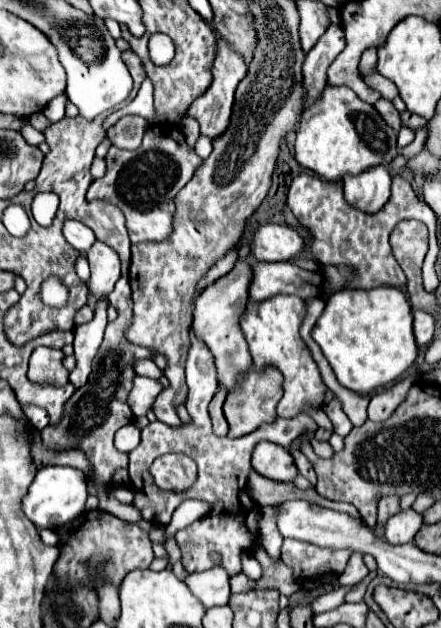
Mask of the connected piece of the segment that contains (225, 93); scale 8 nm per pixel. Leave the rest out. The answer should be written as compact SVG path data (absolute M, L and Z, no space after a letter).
M217 33L217 45L219 45L219 55L213 63L213 83L211 87L207 89L205 95L201 95L199 99L193 101L193 105L189 107L187 115L195 117L199 123L201 123L201 131L205 137L209 139L217 139L225 133L227 125L229 125L229 117L231 117L231 109L233 109L233 95L235 95L235 89L239 85L239 81L245 77L247 73L247 67L245 63L241 61L241 57L237 57L235 53L229 53L229 45L225 45L221 41L221 35Z

